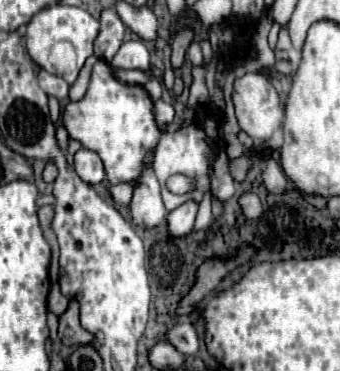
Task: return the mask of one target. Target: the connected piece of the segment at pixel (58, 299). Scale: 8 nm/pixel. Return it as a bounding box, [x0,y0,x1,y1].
[47,284,69,316]

